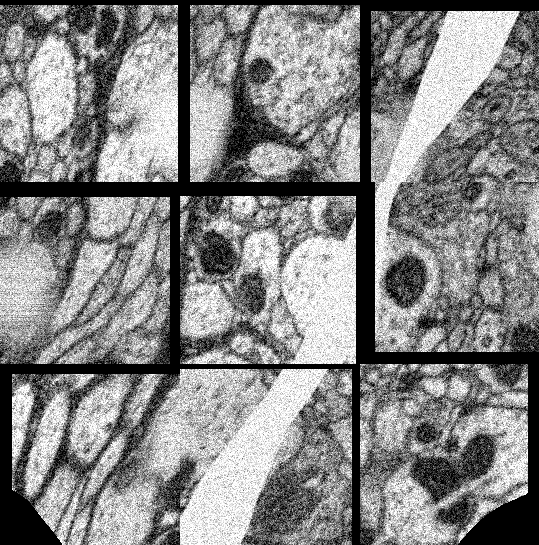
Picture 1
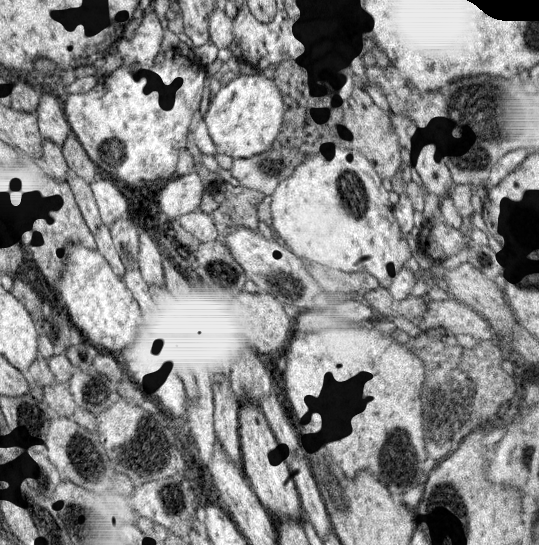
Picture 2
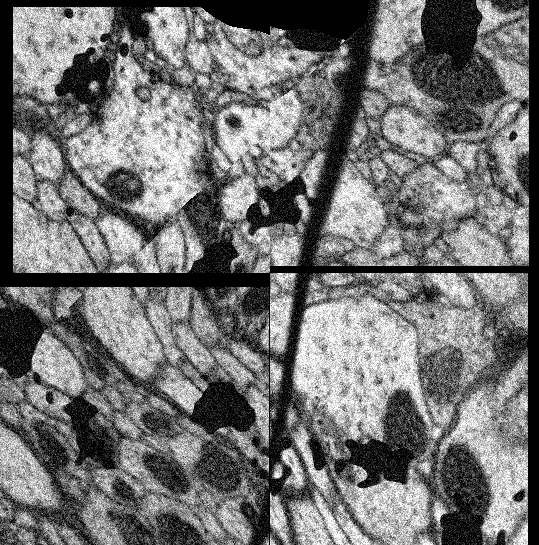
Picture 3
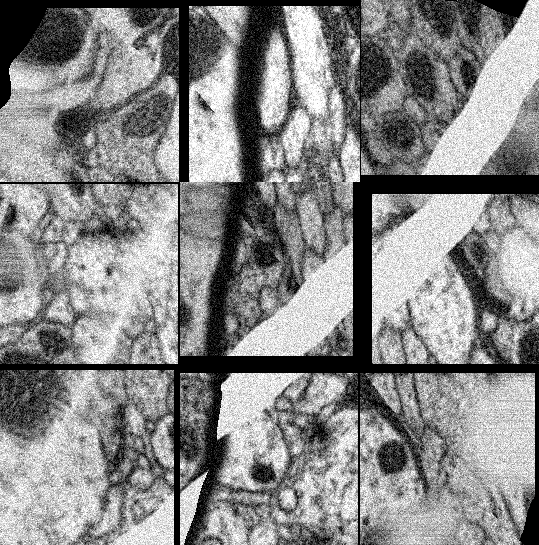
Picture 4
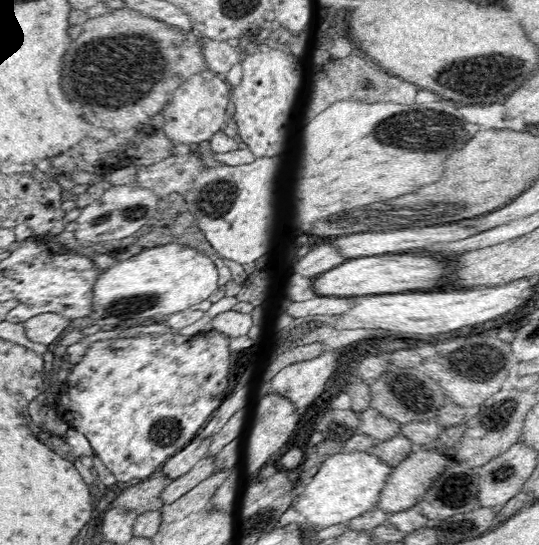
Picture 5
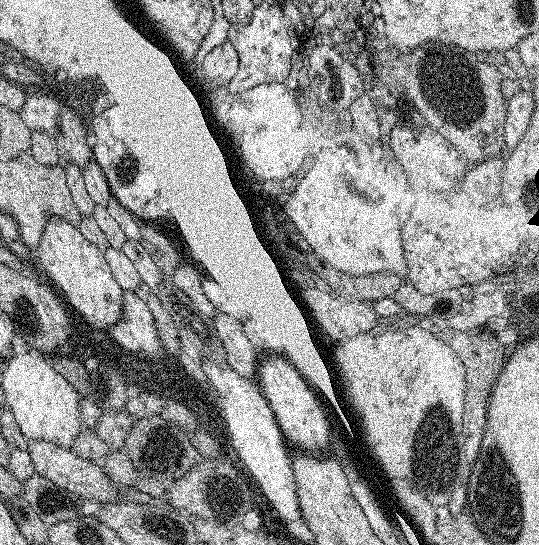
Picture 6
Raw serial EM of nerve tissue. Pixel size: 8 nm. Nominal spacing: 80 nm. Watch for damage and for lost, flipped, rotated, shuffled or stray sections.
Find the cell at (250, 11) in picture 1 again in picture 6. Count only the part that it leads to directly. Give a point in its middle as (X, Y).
(41, 113)

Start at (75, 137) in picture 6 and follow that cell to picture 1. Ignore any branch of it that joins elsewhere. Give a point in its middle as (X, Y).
(227, 63)

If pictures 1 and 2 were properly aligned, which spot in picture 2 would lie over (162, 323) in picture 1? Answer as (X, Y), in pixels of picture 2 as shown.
(242, 355)

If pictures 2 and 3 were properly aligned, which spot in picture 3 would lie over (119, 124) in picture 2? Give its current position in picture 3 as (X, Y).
(121, 155)

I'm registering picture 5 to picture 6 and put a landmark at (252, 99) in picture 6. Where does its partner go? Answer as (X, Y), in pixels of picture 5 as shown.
(111, 290)

